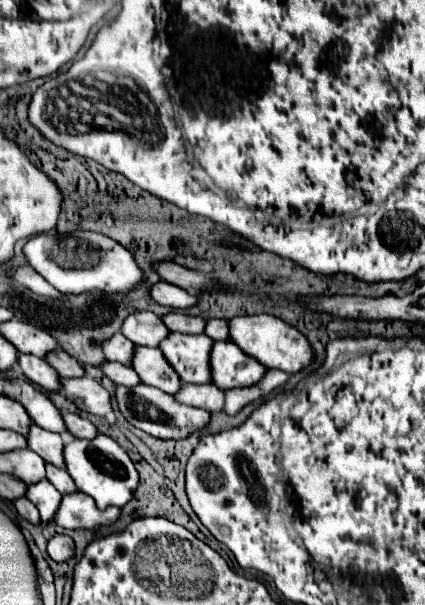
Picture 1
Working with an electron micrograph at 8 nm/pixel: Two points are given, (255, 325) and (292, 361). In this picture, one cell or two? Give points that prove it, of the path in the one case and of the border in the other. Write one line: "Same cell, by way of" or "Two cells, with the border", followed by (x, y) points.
Same cell, by way of (282, 359)

